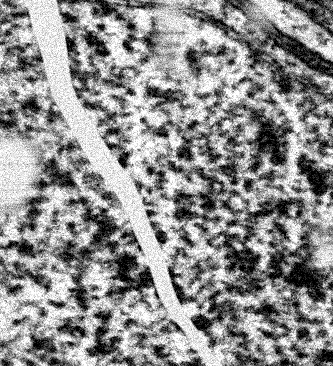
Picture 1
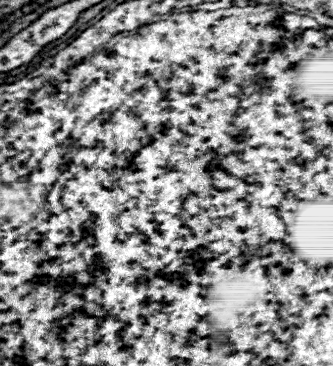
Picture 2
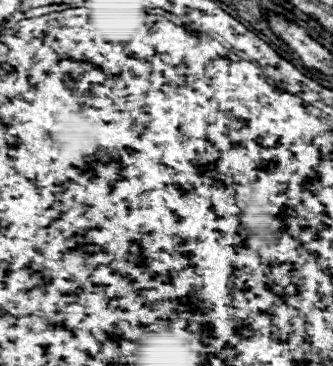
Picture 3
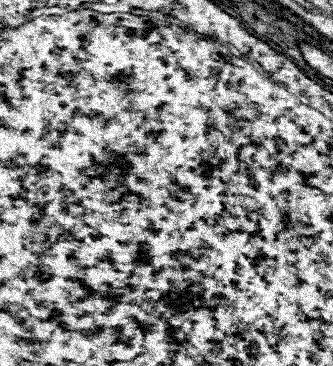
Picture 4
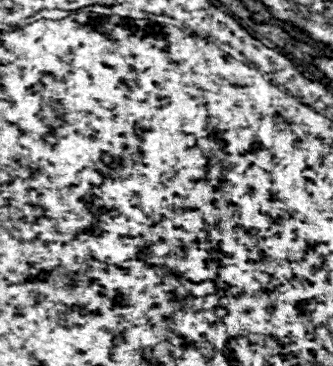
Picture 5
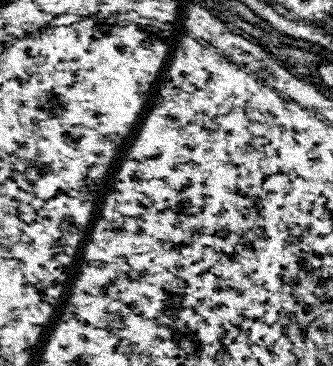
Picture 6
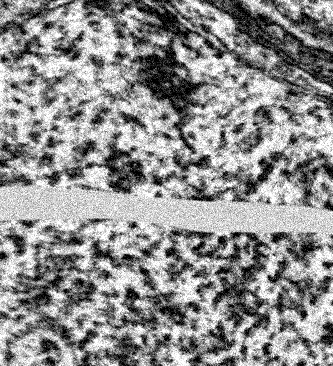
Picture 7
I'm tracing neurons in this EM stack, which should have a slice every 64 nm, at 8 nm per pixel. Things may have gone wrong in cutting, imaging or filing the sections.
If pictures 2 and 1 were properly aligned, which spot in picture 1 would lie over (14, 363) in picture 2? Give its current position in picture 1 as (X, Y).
(332, 357)

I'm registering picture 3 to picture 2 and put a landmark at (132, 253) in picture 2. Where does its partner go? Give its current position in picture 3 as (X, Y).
(200, 253)

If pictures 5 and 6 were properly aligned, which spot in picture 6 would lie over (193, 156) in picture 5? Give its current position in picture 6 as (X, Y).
(179, 151)

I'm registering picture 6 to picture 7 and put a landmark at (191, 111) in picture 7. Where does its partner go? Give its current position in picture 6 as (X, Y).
(176, 114)

